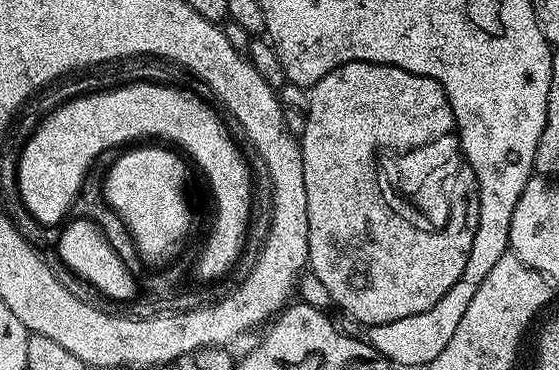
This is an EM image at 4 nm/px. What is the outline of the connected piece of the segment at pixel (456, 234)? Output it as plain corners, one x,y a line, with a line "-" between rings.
345,63
339,69
323,76
314,87
308,88
307,95
309,95
309,108
305,111
305,128
299,131
299,142
303,157
303,186
307,189
308,270
315,277
319,277
319,282
327,288
330,304
334,308
336,306
342,307
355,322
365,323
366,328
399,321
399,317
415,317
415,313
427,313
427,309
431,309
431,305
435,305
435,301
439,301
439,297
443,297
443,293
447,293
447,289
451,289
451,285
455,285
455,281
459,281
459,276
463,274
463,269
467,266
467,253
471,253
471,241
475,241
475,229
479,225
477,178
472,171
463,177
462,184
455,188
452,220
447,229
432,233
432,235
422,234
393,218
393,215
386,211
385,206
381,206
373,172
373,147
377,147
377,143
397,143
397,139
393,139
393,123
397,123
397,115
409,115
409,119
413,119
413,123
409,123
409,139
413,139
413,143
417,143
417,139
429,139
429,135
441,135
441,131
445,131
445,127
449,127
449,118
453,116
453,110
443,89
431,77
416,75
407,69
399,69
386,63

